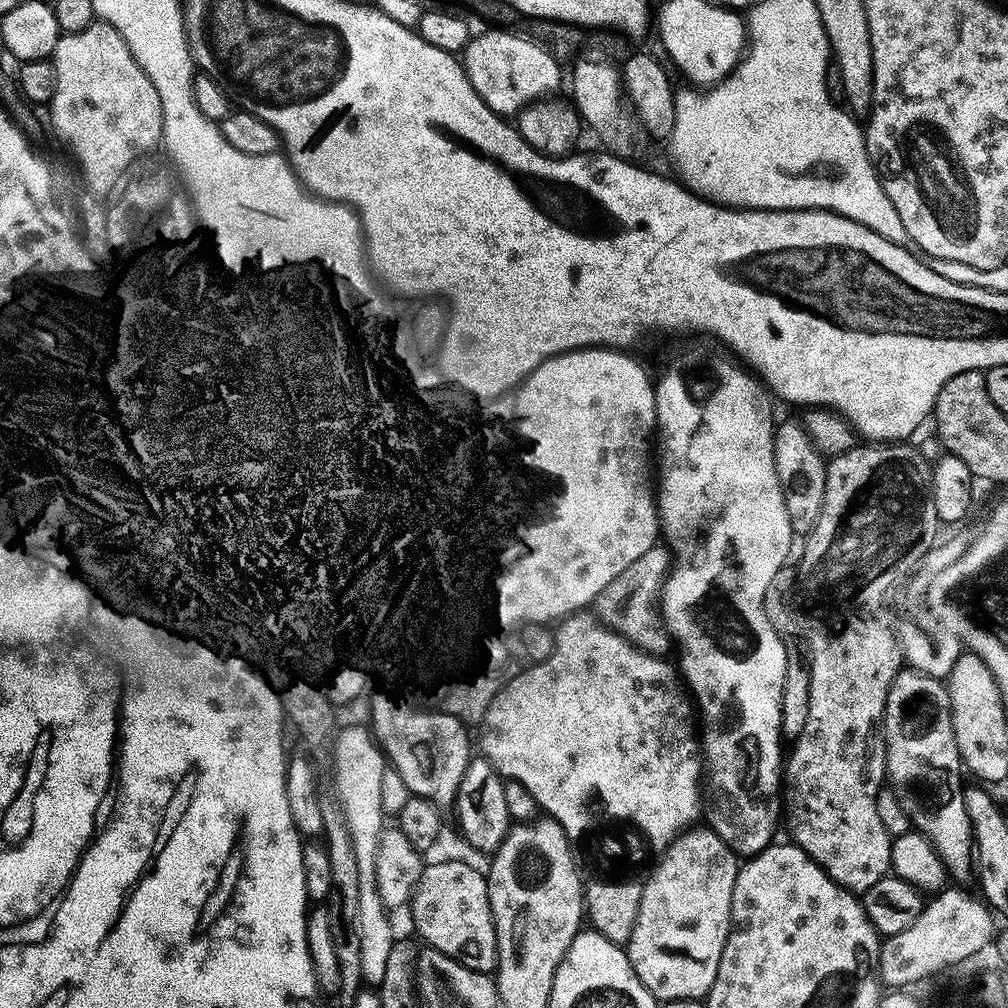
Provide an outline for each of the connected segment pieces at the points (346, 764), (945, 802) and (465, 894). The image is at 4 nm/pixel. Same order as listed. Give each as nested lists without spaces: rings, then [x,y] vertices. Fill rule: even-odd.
[[[367,725],[350,726],[345,731],[343,729],[334,742],[334,784],[338,792],[337,801],[350,826],[355,857],[358,859],[359,906],[356,908],[356,932],[362,942],[363,983],[376,990],[385,981],[387,963],[396,945],[389,913],[377,886],[377,854],[380,851],[381,834],[386,830],[383,792],[388,759]]]
[[[900,672],[888,691],[884,744],[888,748],[890,784],[897,788],[893,789],[904,804],[911,827],[932,843],[953,881],[970,879],[976,839],[965,796],[966,765],[954,734],[947,683],[921,672]]]
[[[432,864],[425,867],[422,878],[418,882],[416,892],[412,896],[410,911],[416,919],[416,928],[420,936],[429,944],[430,949],[446,954],[475,972],[495,973],[498,968],[496,954],[496,927],[494,914],[490,910],[490,894],[488,878],[483,871],[471,868],[468,864]]]

